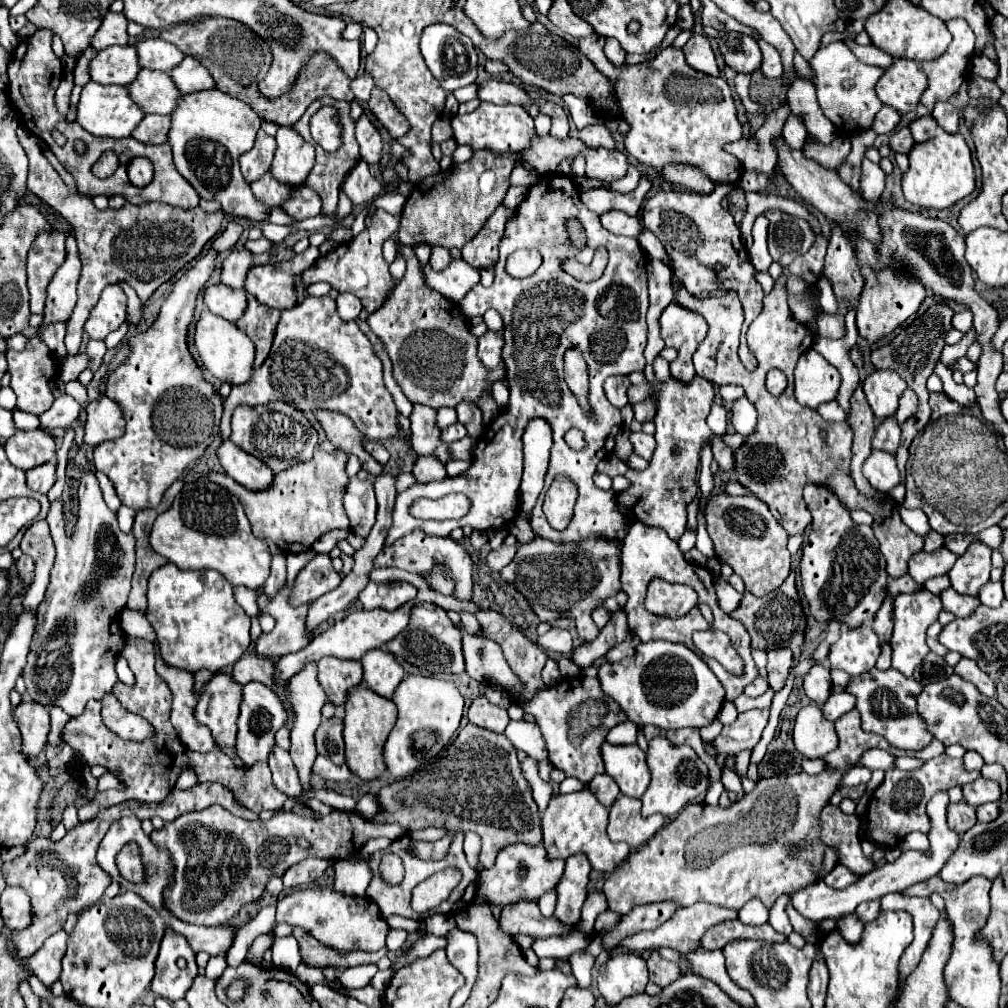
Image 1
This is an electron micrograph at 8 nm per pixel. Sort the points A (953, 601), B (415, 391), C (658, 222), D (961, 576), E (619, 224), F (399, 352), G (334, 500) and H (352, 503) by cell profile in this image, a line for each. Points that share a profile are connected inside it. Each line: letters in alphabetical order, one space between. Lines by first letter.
A
B F
C
D
E
G
H

